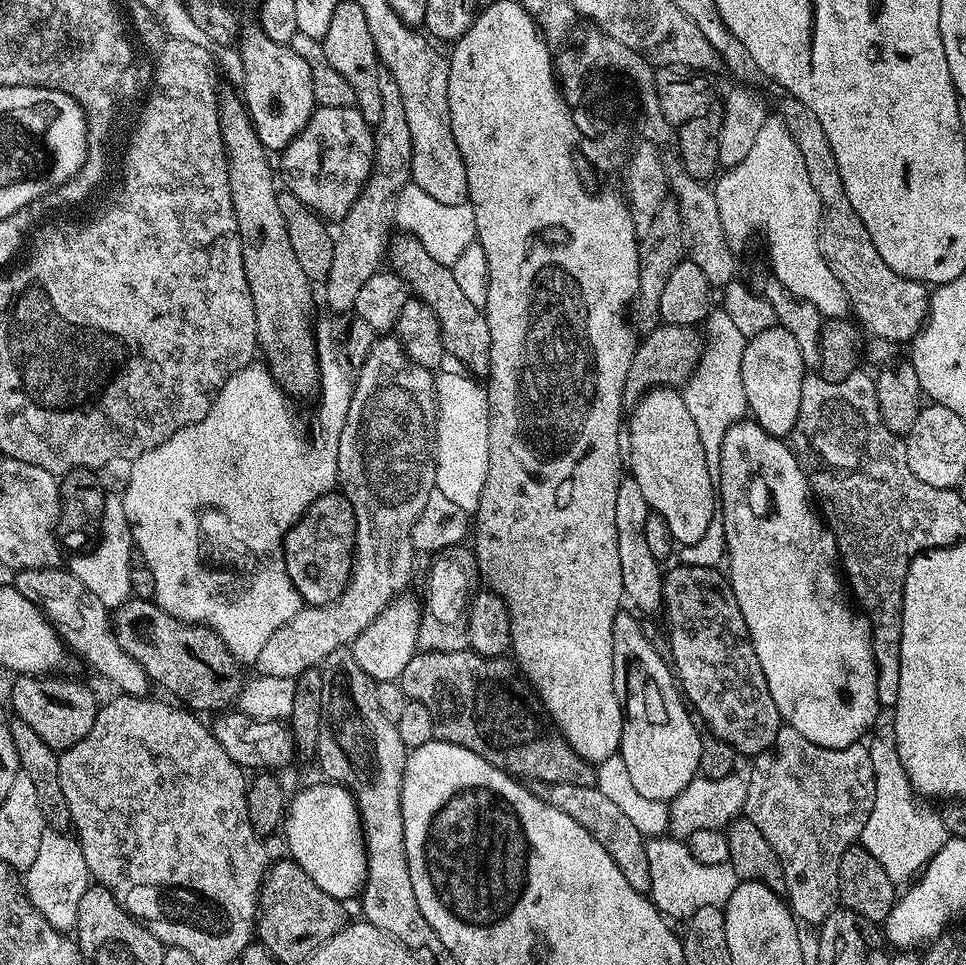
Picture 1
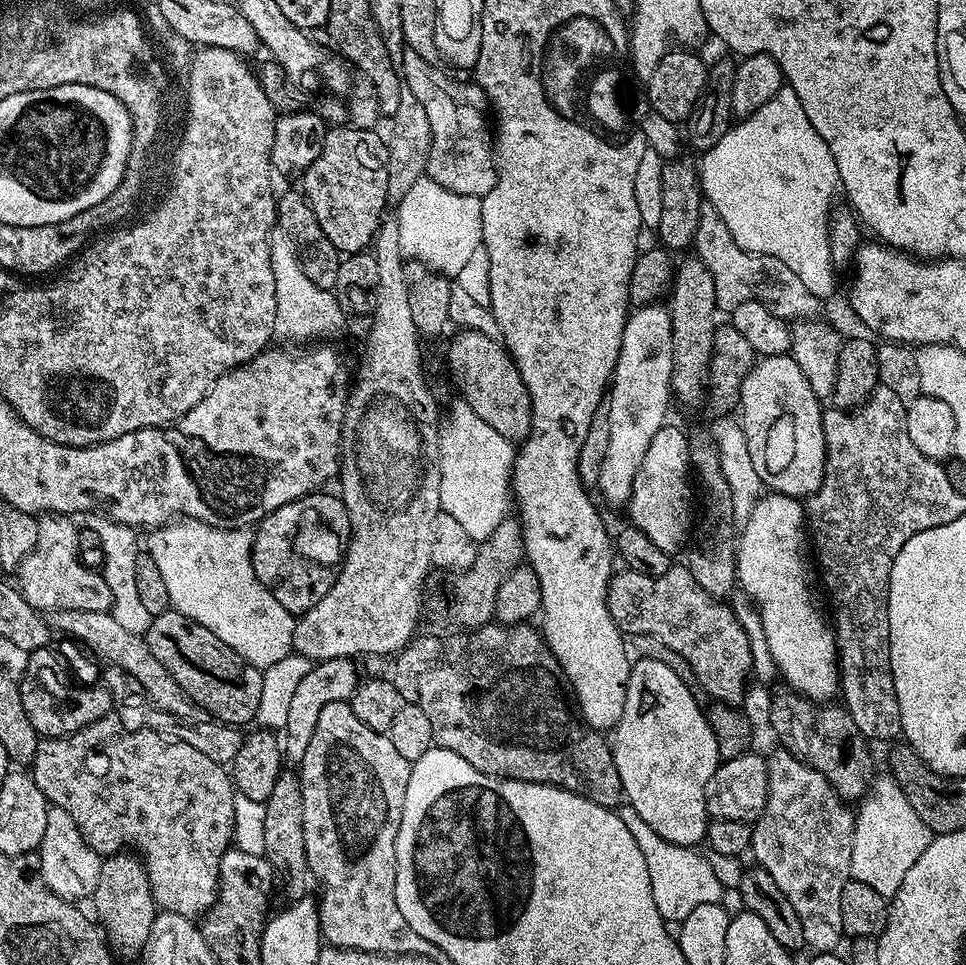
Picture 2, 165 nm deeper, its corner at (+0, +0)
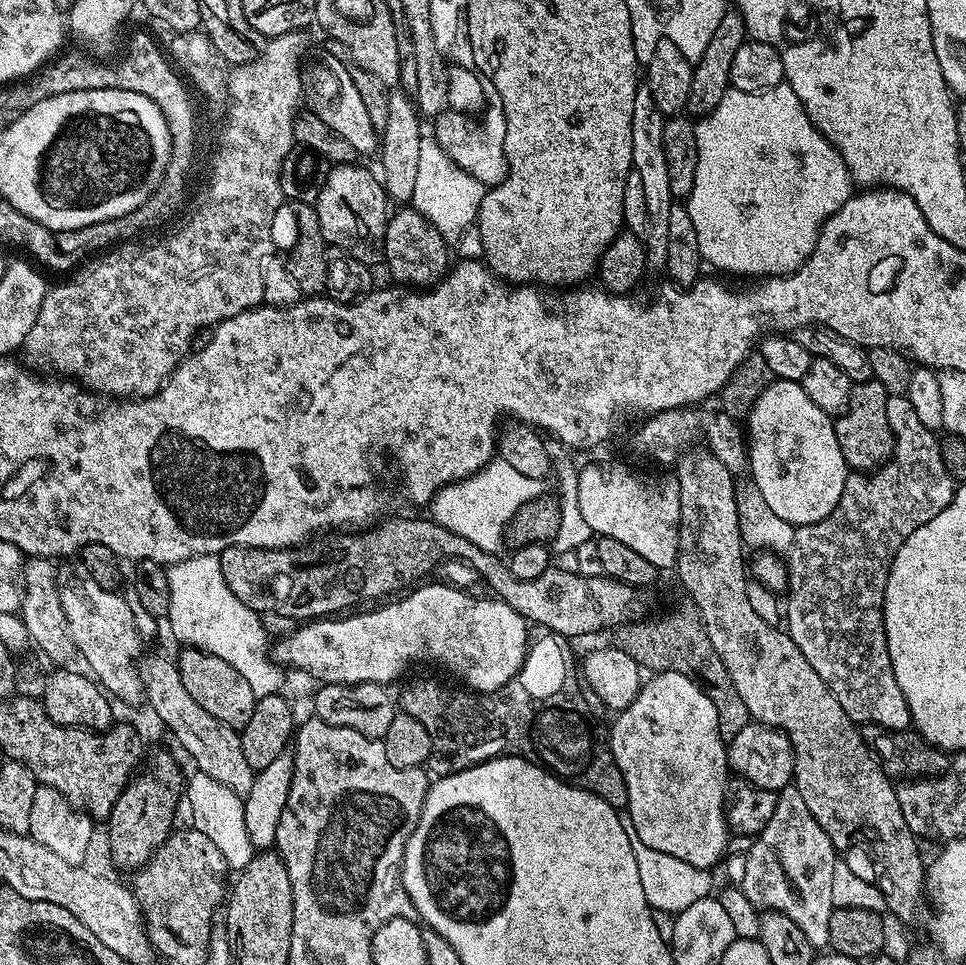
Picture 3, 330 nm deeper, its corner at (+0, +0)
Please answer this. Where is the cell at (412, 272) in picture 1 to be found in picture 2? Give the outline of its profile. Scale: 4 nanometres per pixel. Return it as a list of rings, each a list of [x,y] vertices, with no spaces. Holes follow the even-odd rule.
[[[464,328],[448,344],[448,368],[460,383],[459,395],[472,407],[474,414],[482,418],[502,438],[523,442],[530,434],[532,407],[526,382],[518,374],[507,348],[499,339],[487,336],[476,328]]]

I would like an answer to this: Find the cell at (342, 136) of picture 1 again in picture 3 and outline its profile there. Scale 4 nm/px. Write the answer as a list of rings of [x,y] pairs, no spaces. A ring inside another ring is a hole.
[[[359,163],[337,164],[328,177],[323,177],[314,207],[322,226],[325,245],[341,248],[358,262],[378,265],[384,258],[384,231],[390,215],[390,201],[375,171],[359,168]]]

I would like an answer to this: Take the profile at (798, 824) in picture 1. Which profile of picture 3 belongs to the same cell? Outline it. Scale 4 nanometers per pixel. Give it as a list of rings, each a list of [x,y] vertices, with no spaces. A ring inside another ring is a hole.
[[[794,786],[781,788],[774,806],[774,818],[751,841],[744,860],[744,877],[738,886],[758,910],[781,912],[798,925],[810,938],[813,948],[828,948],[830,914],[834,907],[830,882],[834,882],[834,866],[838,853],[830,842],[830,834],[822,830],[802,802],[802,794]]]

